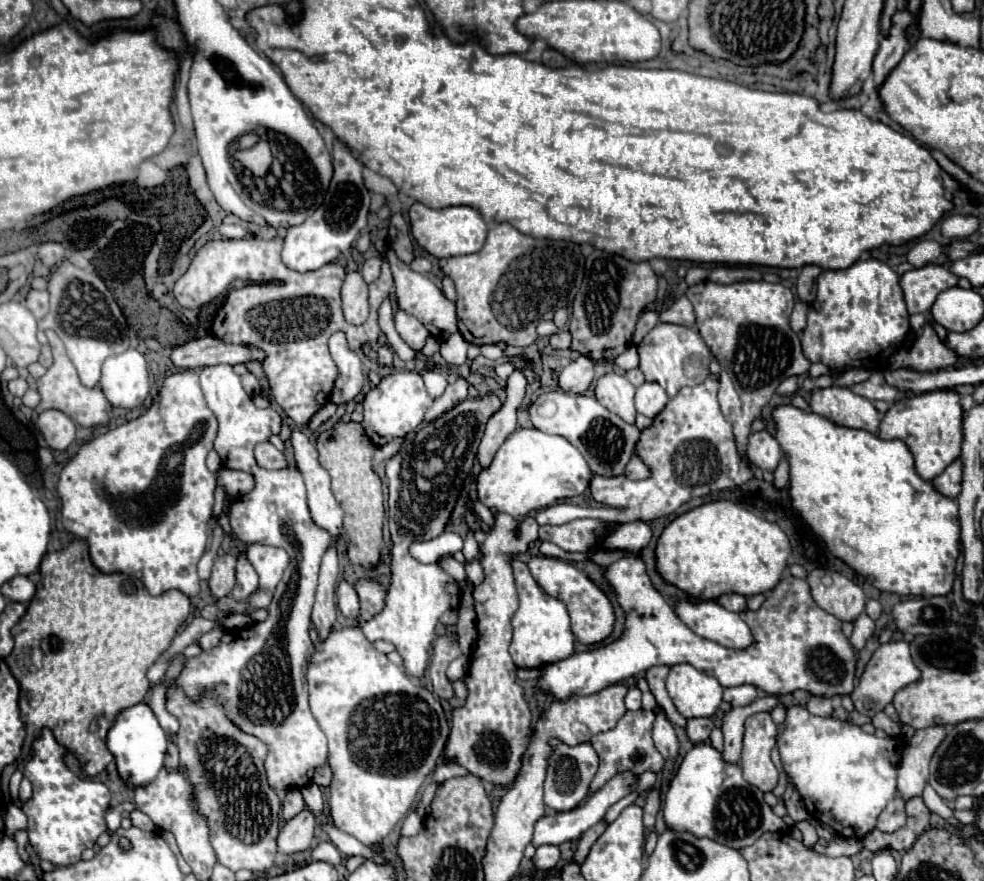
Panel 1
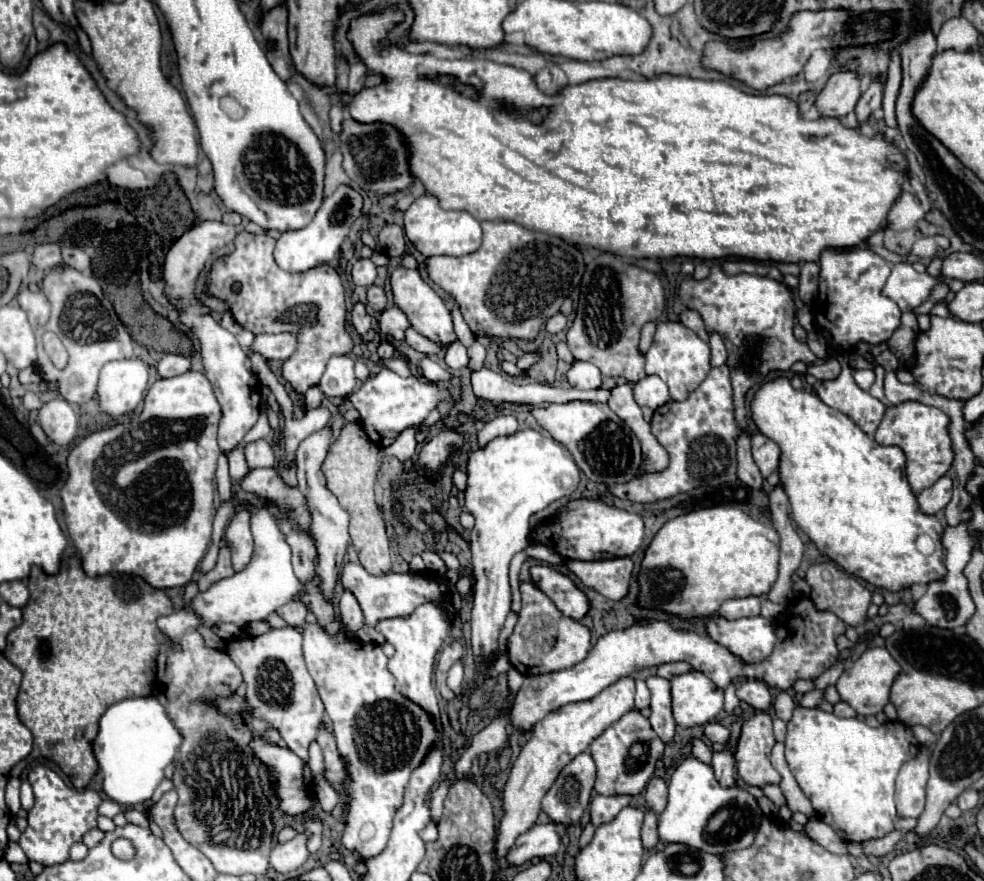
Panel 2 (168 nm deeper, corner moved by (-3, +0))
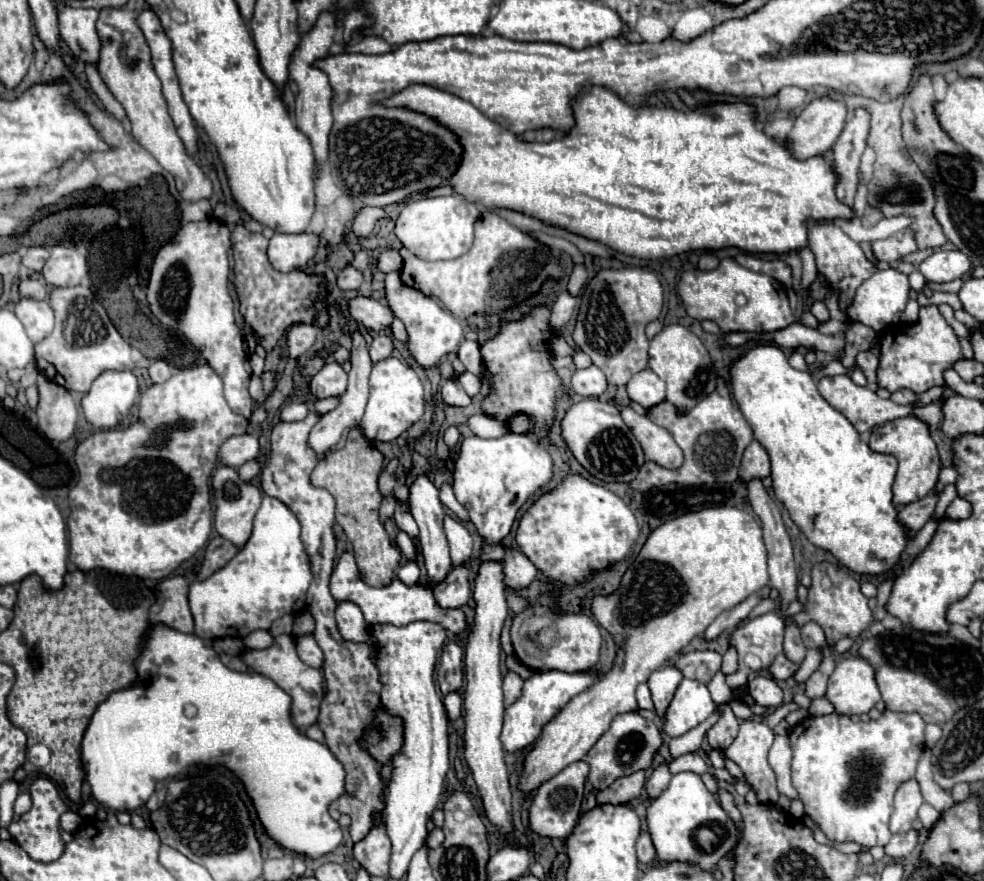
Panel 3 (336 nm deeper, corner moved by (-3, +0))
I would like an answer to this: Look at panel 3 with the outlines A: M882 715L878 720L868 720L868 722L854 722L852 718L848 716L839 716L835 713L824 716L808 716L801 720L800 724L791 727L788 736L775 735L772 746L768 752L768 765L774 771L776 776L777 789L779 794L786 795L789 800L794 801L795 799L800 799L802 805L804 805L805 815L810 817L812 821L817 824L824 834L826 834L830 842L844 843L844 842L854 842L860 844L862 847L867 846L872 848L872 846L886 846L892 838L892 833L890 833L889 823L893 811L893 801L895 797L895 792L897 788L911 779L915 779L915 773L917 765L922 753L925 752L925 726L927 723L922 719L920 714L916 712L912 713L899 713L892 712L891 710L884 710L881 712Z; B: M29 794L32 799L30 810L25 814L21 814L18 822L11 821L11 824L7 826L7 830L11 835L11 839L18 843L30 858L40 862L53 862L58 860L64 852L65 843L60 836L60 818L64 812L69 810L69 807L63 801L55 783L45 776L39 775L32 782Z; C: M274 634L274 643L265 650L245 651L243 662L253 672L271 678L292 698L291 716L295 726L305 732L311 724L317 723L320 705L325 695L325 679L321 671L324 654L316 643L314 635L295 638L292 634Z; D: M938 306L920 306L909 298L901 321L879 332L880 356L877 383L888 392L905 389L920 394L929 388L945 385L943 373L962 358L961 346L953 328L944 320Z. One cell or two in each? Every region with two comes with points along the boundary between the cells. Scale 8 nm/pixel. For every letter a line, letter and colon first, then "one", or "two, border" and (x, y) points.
A: two, border (788, 736), (792, 753), (790, 781), (798, 798)
B: one
C: two, border (296, 638), (294, 644), (297, 655), (309, 666), (320, 669)
D: two, border (920, 306), (916, 321), (912, 323), (900, 322)

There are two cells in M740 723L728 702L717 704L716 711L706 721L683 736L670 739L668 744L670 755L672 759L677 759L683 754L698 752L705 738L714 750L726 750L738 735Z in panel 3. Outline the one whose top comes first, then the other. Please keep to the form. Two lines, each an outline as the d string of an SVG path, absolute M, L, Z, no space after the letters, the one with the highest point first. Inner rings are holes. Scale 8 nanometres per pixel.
M728 702L717 704L718 721L708 729L705 738L714 750L726 750L738 735L741 721L735 716Z
M714 711L706 721L701 722L696 728L692 728L692 730L689 730L683 736L671 738L668 749L670 755L672 755L672 759L677 759L679 756L688 754L689 752L698 752L701 749L706 732L718 721L718 717L717 711Z

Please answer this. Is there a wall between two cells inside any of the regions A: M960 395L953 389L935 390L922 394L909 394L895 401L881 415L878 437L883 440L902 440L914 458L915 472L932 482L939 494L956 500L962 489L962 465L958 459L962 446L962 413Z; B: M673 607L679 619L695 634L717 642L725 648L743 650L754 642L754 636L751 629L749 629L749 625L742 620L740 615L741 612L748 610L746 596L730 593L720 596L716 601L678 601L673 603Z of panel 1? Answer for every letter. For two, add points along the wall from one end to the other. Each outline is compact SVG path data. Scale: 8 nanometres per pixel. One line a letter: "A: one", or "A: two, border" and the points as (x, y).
A: two, border (958, 459), (953, 461), (931, 481)
B: two, border (716, 600), (722, 607), (739, 613)

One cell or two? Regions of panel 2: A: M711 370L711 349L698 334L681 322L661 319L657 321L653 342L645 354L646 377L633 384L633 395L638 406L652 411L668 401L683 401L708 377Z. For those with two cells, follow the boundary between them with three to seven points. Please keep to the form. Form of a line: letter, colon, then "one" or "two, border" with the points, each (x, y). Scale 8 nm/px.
A: two, border (646, 375), (657, 375), (666, 384), (671, 400)

